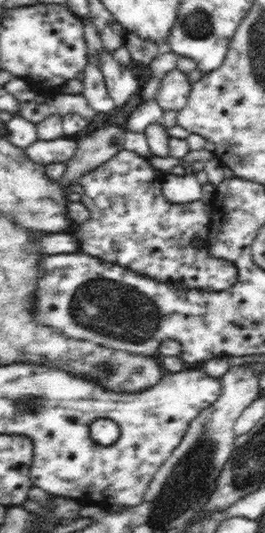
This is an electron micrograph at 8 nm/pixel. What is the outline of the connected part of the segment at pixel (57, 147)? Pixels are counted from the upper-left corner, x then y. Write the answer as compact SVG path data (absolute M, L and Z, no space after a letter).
M59 137L51 140L37 139L31 146L25 147L25 155L29 159L41 163L51 164L54 162L66 163L74 156L78 141L75 137Z

